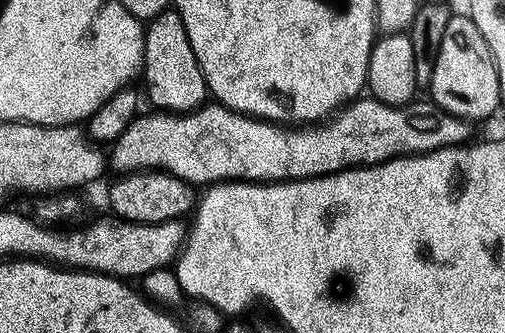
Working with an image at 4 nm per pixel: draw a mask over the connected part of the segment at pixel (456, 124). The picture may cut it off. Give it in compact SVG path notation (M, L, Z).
M359 98L325 122L315 122L309 126L287 126L282 122L246 116L217 102L203 103L202 107L185 114L154 110L151 111L151 116L139 114L134 117L124 134L120 134L120 138L109 149L108 164L118 174L139 170L171 172L191 186L209 186L223 182L285 182L311 180L317 176L342 172L345 168L383 164L384 161L396 160L399 156L416 156L423 152L465 145L471 139L471 121L461 120L439 104L426 100L418 98L409 104L395 106L373 98Z

